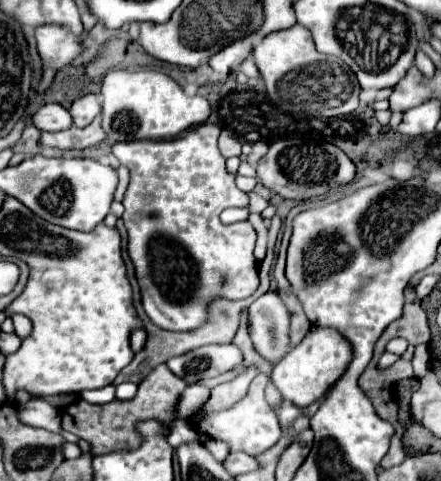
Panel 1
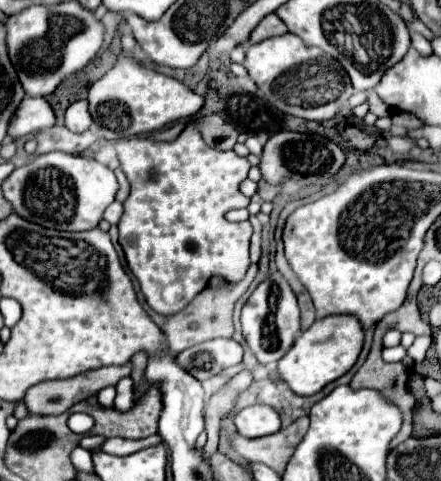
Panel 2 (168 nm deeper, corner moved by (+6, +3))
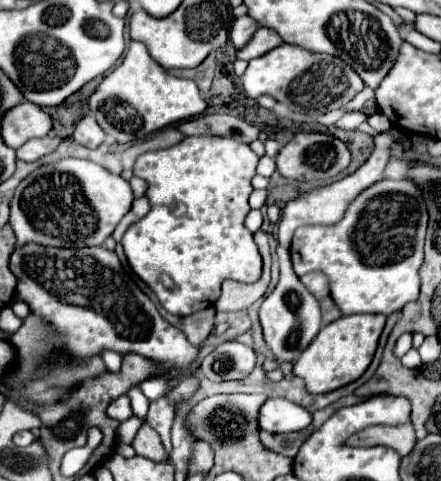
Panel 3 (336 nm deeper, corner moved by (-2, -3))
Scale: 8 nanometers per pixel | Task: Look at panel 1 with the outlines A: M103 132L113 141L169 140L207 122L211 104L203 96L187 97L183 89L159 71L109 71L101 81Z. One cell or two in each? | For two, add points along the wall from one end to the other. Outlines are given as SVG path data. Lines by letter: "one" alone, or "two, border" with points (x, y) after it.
A: one

